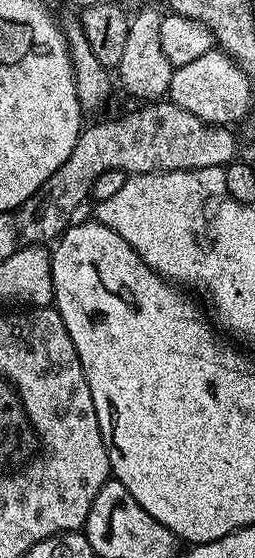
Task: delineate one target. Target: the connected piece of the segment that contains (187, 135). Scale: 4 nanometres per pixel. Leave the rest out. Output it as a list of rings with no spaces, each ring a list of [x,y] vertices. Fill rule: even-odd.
[[[145,102],[140,107],[138,112],[131,112],[119,120],[93,124],[90,128],[88,125],[75,142],[75,150],[67,154],[67,162],[63,162],[63,166],[16,209],[17,231],[25,244],[56,241],[74,223],[76,216],[73,215],[80,210],[81,203],[90,199],[95,178],[107,170],[136,174],[224,168],[238,159],[237,136],[232,127],[208,124],[168,102]]]

